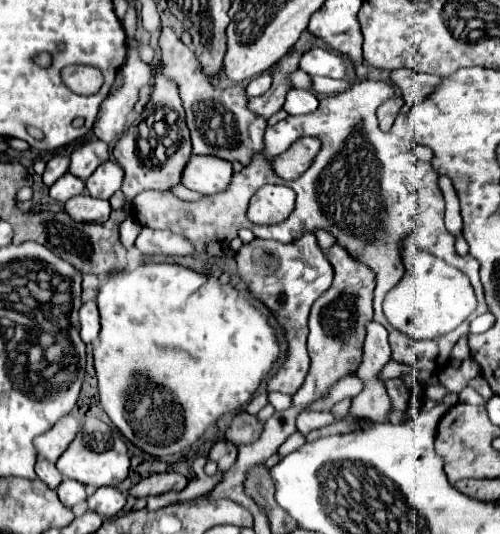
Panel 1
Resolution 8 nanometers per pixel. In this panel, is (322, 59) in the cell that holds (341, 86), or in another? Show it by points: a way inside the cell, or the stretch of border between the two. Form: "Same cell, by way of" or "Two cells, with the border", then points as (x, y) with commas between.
Two cells, with the border (312, 77), (320, 76), (329, 77), (337, 80), (345, 79)

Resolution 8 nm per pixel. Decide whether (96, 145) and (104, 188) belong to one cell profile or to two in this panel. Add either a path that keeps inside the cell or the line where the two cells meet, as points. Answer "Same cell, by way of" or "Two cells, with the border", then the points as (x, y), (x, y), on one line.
Two cells, with the border (85, 181), (93, 175), (93, 172), (101, 164), (108, 162), (111, 158)

